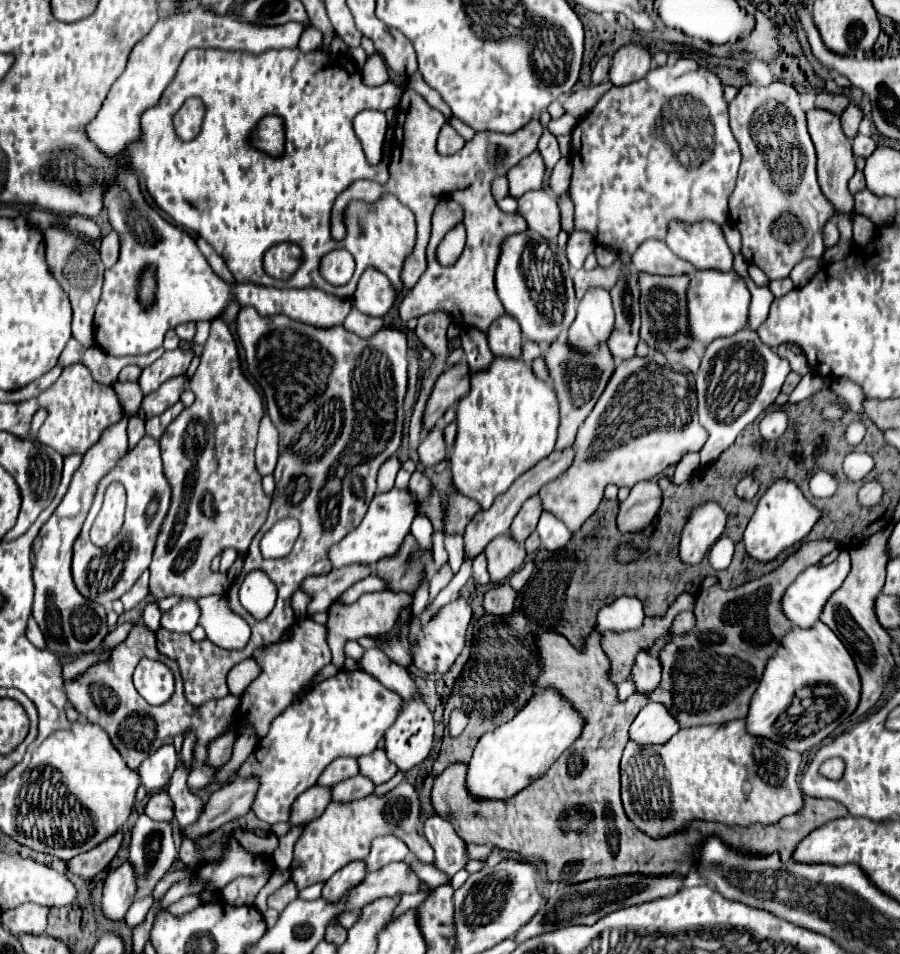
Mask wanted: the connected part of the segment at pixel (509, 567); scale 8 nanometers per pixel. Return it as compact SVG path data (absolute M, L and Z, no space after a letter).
M508 532L498 536L484 550L488 558L488 572L494 584L506 580L514 570L518 570L526 558L526 550L520 542L516 542Z

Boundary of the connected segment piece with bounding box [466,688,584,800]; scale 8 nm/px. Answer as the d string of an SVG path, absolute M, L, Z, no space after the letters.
M554 688L534 690L534 696L510 722L500 724L478 740L468 762L466 788L480 800L508 800L516 796L516 792L540 778L558 760L558 756L580 736L582 728L582 716L560 692Z

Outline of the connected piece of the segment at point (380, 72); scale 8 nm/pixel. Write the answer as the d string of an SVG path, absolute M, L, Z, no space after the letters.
M376 51L369 57L361 69L363 82L368 86L380 86L389 81L386 64Z

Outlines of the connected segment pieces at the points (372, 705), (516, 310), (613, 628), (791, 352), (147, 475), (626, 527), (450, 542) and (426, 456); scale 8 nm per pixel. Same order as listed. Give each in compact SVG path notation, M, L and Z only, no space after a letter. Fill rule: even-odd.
M342 668L336 676L320 682L272 720L268 734L258 740L252 754L236 770L234 780L258 778L256 798L250 810L266 824L286 822L292 802L316 784L332 760L340 756L360 758L376 748L386 728L396 720L400 704L400 696L360 668Z
M530 228L508 236L500 246L496 290L506 312L520 322L522 336L538 344L554 342L576 316L576 296L564 250L560 250L556 240L542 238Z
M618 598L614 604L604 606L596 618L596 632L624 632L636 630L644 622L642 602L638 598Z
M782 344L782 346L778 348L778 354L790 362L790 368L792 368L792 371L796 372L796 374L804 376L804 374L810 372L808 360L806 360L802 348L798 348L796 344Z
M144 436L128 456L120 460L108 476L104 476L100 482L122 482L126 488L126 512L124 512L124 524L118 532L118 540L102 548L102 556L92 556L98 560L92 560L96 564L72 564L72 578L78 588L78 592L96 602L96 604L110 604L118 600L122 594L126 594L134 582L142 576L142 572L150 566L152 550L156 544L156 536L160 532L160 524L166 518L168 506L170 506L170 484L162 472L162 458L160 458L160 444L158 440L152 440L150 436ZM160 490L160 514L154 516L154 520L146 520L146 508L154 500L154 496Z
M656 480L634 484L628 498L618 506L616 516L618 530L622 534L644 530L658 514L660 504L662 504L662 490Z
M460 534L444 536L444 546L446 546L446 552L448 552L448 556L450 556L450 568L452 568L454 572L458 572L458 568L462 566L462 560L464 560L462 536L460 536Z
M432 428L428 432L428 436L422 440L422 444L418 446L418 456L420 456L420 462L428 468L428 466L434 466L438 462L444 460L444 436L442 436L442 430L440 428Z

